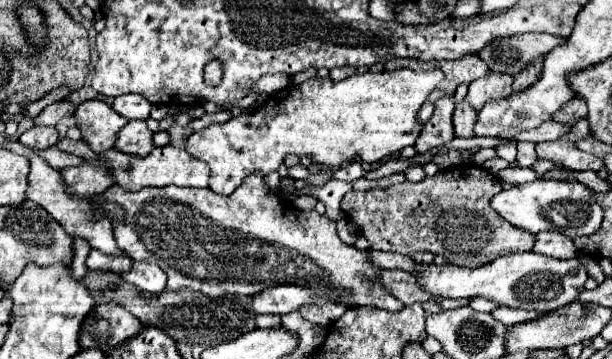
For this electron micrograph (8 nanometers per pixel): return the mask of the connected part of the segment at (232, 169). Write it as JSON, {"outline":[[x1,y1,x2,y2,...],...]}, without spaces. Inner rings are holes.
{"outline":[[409,68,363,72,339,82,309,78,299,86,268,96,253,114,233,116,225,124,211,124,193,132,185,142,185,150,209,164,209,188,221,196,231,196,253,172,263,176,275,172,283,164,277,156,309,156,315,164,331,168,351,160,373,164,415,144,423,128,417,112,443,78,439,68,427,72]]}

